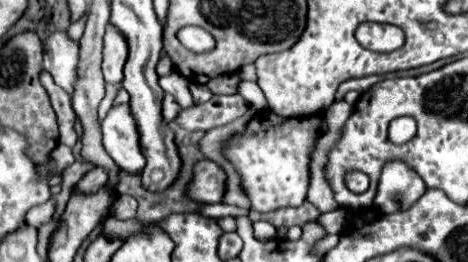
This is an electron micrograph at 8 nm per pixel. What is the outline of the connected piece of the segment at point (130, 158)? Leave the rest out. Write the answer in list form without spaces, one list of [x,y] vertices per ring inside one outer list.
[[[129,104],[111,106],[105,120],[101,122],[103,146],[107,154],[115,160],[121,170],[141,172],[145,166],[145,156],[139,144],[139,132],[135,118],[131,118]]]

